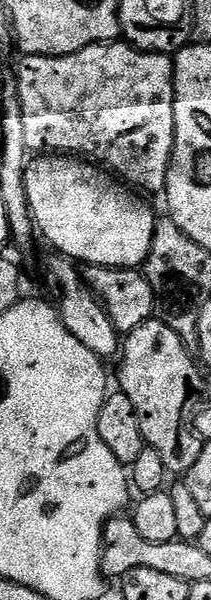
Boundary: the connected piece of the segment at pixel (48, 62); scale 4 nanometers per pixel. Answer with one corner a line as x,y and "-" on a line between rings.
126,41
95,43
72,55
23,55
19,63
19,100
21,118
25,128
25,145
31,153
74,153
102,165
114,173
124,184
132,188
144,187
147,191
162,192
167,185
171,154
175,148
175,64
171,55
159,55
156,51
141,51

